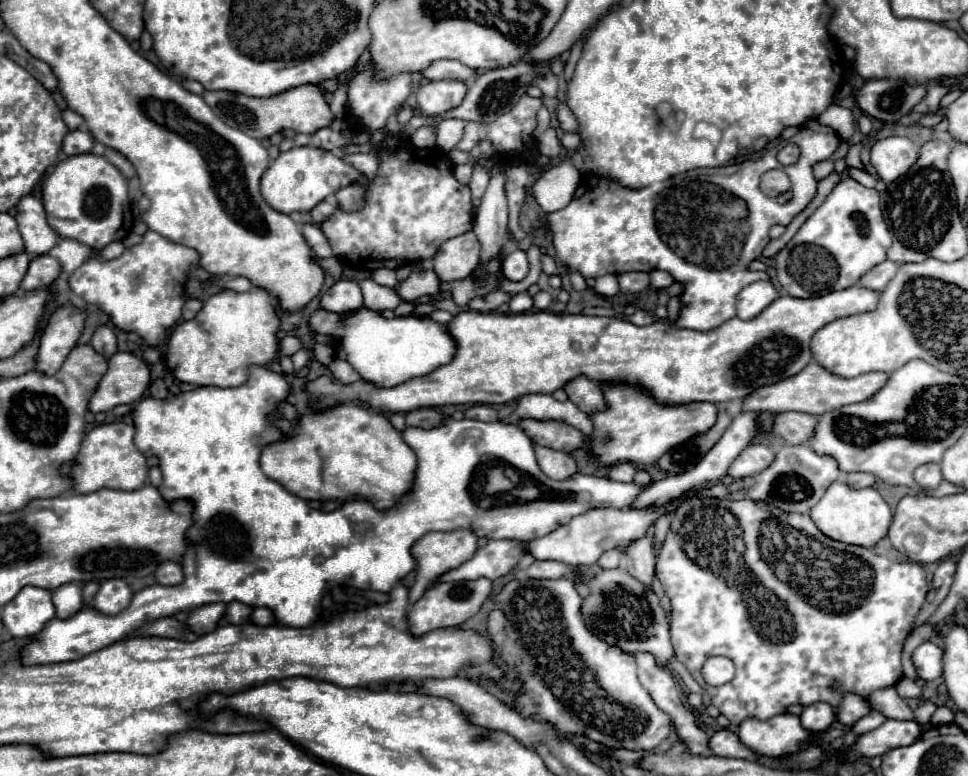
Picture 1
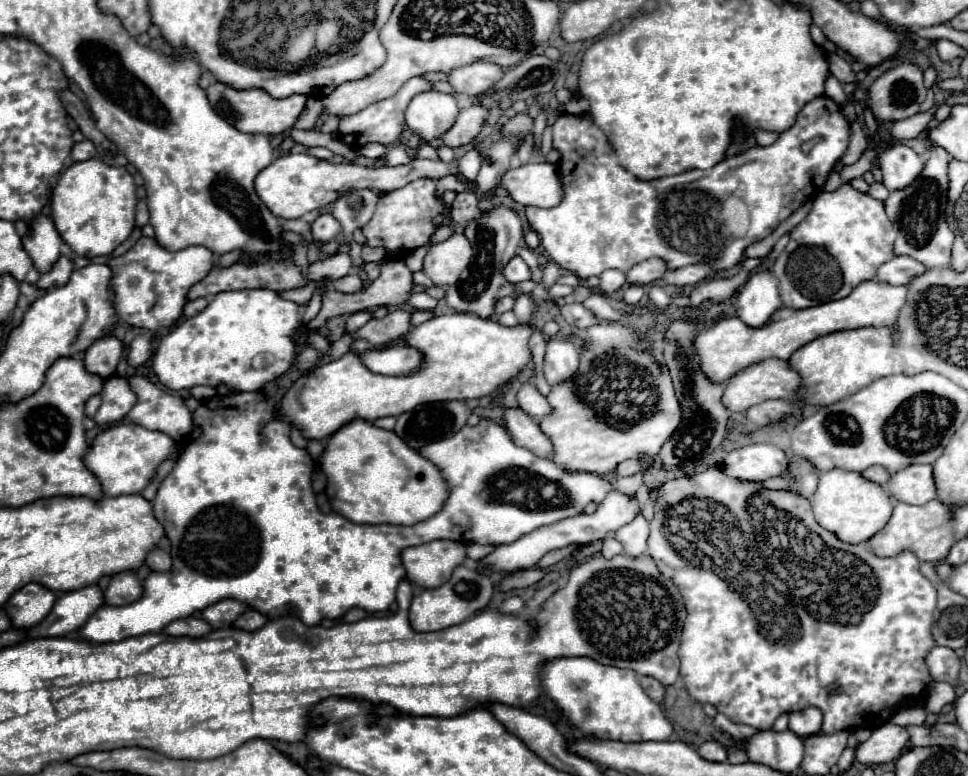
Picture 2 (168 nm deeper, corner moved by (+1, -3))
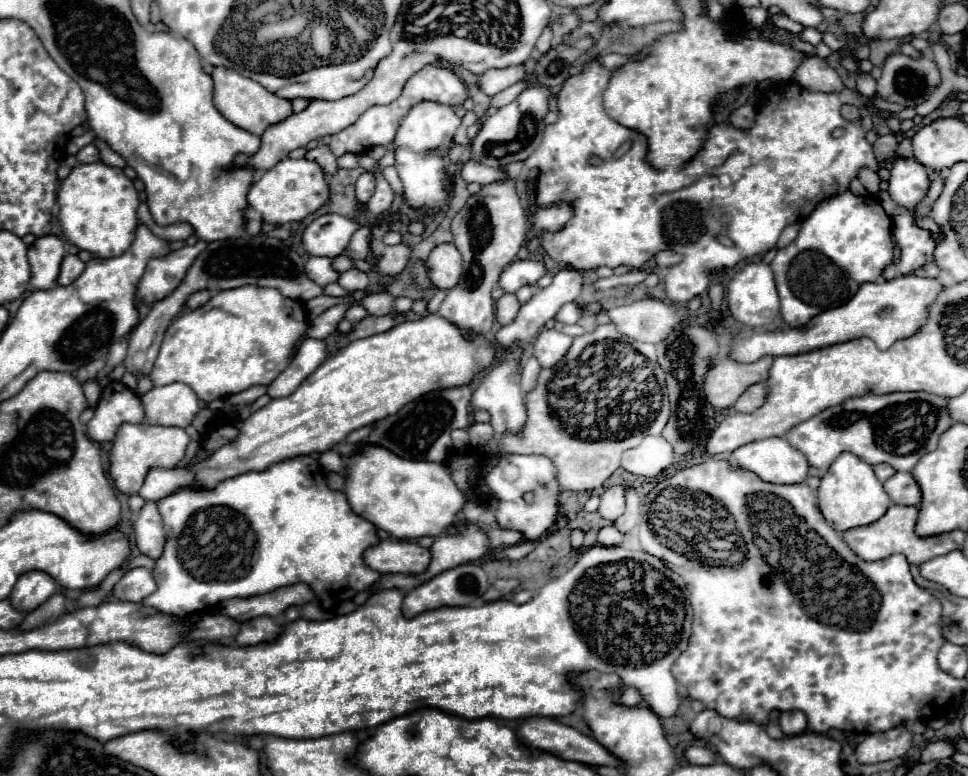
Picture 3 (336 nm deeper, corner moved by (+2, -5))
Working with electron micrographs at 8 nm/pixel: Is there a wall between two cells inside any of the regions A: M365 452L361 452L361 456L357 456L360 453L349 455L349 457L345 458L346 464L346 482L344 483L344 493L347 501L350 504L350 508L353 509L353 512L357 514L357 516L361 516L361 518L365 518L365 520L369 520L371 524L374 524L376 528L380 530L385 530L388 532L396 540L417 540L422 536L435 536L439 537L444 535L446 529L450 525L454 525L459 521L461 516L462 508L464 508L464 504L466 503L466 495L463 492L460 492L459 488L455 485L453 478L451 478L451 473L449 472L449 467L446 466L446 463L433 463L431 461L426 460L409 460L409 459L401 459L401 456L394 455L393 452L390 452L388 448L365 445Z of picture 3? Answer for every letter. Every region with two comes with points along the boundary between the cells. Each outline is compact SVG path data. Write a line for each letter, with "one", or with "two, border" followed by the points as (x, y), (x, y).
A: one

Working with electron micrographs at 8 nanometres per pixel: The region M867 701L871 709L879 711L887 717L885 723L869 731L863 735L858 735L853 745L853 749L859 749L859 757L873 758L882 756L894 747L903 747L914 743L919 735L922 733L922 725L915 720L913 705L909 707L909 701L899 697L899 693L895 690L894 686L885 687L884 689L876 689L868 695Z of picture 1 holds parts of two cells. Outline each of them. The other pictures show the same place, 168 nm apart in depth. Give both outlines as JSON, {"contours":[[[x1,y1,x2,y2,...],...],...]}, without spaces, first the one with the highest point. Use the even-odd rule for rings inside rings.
{"contours":[[[894,686,876,689,868,695,867,701,871,709,879,711,888,719,915,720,913,705,899,697]],[[886,719,885,723,863,735,858,735,853,749,859,749,859,757,882,756,894,747,914,743,922,733,922,725,917,720]]]}

